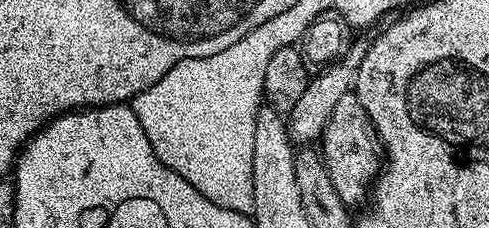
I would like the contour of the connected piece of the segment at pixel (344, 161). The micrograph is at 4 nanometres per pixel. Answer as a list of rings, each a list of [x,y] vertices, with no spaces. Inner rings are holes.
[[[351,91],[343,95],[332,110],[328,127],[324,127],[320,138],[320,152],[326,163],[328,175],[332,175],[332,184],[340,199],[348,207],[361,206],[367,200],[372,186],[384,165],[384,146],[370,121],[364,103],[360,103],[357,93]]]

